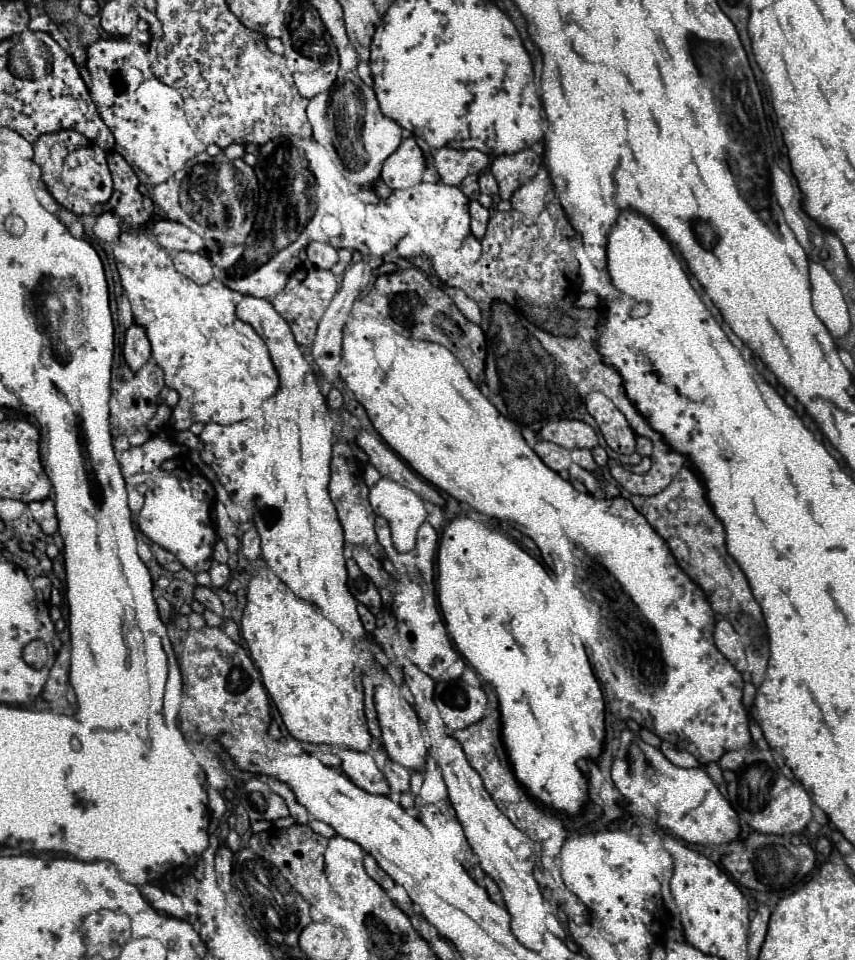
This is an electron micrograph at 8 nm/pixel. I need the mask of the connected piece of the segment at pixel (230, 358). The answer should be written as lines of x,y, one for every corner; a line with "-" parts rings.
122,230
121,234
119,234
119,238
117,238
117,242
113,244
113,256
115,256
117,264
119,264
121,286
123,286
125,294
127,294
129,302
131,302
131,312
133,312
134,322
143,322
143,328
147,330
147,338
149,338
149,342
151,342
151,346
153,346
153,360
155,360
155,364
157,364
157,366
163,370
163,374
165,374
165,386
171,388
171,390
175,390
175,392
179,394
177,410
171,412
173,428
175,428
175,430
189,430
189,426
191,426
193,422
203,422
203,424
205,424
205,422
229,424
229,422
239,422
239,420
245,420
245,418
253,416
253,412
277,390
277,372
275,372
275,368
273,368
273,362
271,362
271,358
269,358
269,352
267,352
263,340
255,334
255,330
253,330
249,324
241,322
241,320
235,316
235,304
233,304
233,300
231,300
233,292
231,292
227,286
223,286
219,280
211,280
209,284
199,286
199,284
191,282
189,278
183,278
183,274
179,274
179,272
175,270
173,258
169,256
169,252
167,252
165,248
161,248
161,246
155,242
155,239
151,238
149,234
145,234
145,232
129,232

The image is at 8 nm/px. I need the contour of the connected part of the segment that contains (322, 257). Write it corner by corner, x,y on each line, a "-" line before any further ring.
311,242
307,246
307,260
319,268
331,268
339,258
337,250
327,242

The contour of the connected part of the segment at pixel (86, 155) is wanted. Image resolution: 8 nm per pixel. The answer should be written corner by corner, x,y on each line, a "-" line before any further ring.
87,144
73,150
65,160
63,182
71,194
83,196
91,204
107,202
113,192
107,152
97,144

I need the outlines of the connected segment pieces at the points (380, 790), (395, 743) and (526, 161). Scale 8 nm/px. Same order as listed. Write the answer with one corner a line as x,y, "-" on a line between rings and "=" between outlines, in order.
335,746
331,750
335,756
341,758
343,772
365,792
369,794
391,794
391,788
387,786
387,780
383,778
381,770
377,768
373,756
349,748
=
379,684
375,688
375,710
377,710
379,726
383,732
381,740
383,740
387,756
409,770
421,770
429,752
425,748
425,742
421,736
421,722
413,710
413,706
399,694
397,688
391,688
387,684
=
531,148
509,156
507,154
495,156
489,164
489,170
499,184
497,196
509,200
519,186
523,186
537,174
541,162
543,162
541,156
537,156

